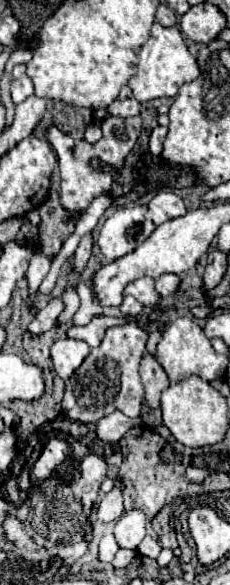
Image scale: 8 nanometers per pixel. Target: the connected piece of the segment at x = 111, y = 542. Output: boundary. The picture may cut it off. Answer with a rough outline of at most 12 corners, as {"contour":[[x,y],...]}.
{"contour":[[106,533],[100,541],[100,561],[110,563],[118,553],[114,535]]}

